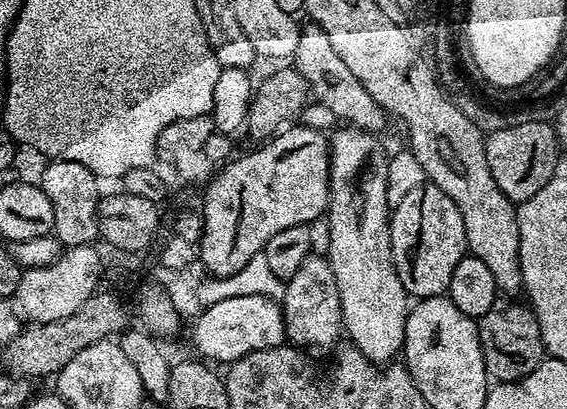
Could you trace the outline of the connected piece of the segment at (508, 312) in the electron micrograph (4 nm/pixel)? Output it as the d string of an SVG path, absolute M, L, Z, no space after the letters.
M499 299L491 311L477 321L485 374L493 383L523 379L535 371L535 367L539 367L539 363L547 356L537 316L528 304L516 305L513 301L516 300Z

